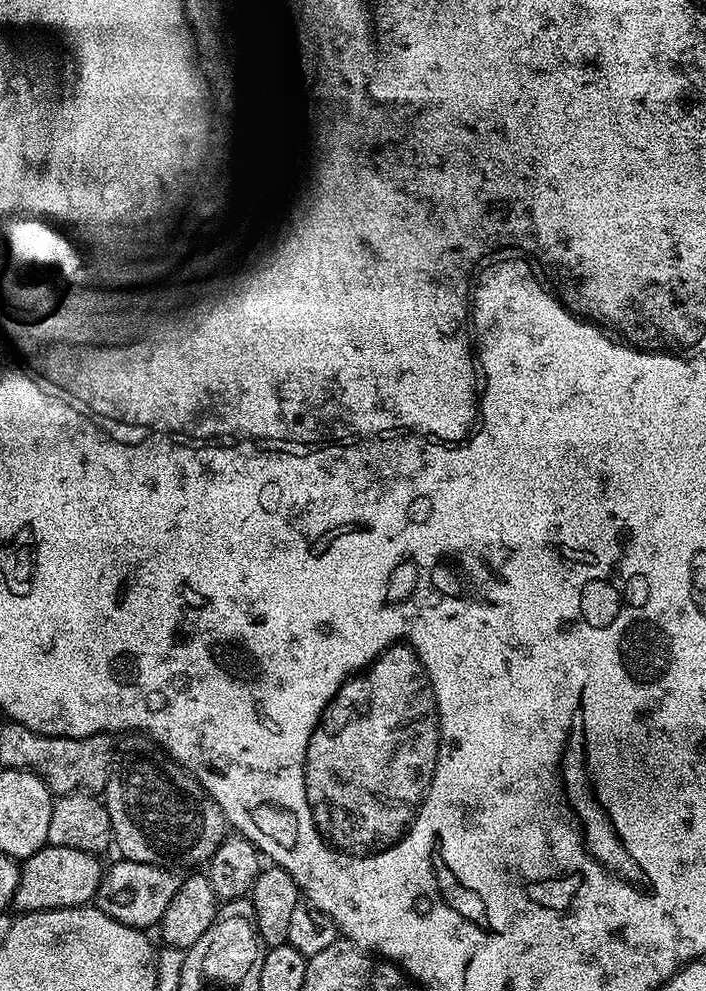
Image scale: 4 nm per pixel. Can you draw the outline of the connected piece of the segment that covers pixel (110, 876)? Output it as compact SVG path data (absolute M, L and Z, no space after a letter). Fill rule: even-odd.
M117 859L117 864L107 865L100 877L100 885L96 891L95 907L101 908L110 918L122 922L131 928L148 930L159 925L162 914L166 914L166 906L174 894L178 894L181 877L173 869L159 868L153 864L139 864L133 860Z

